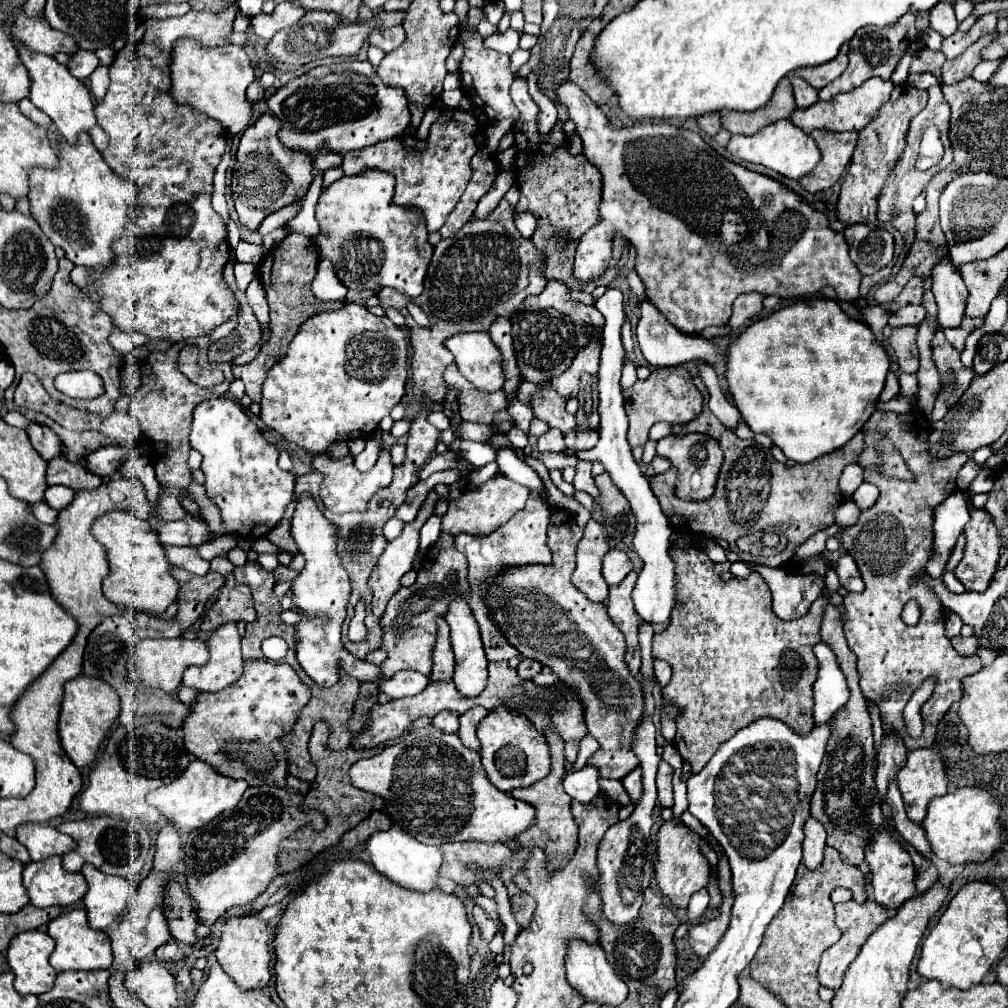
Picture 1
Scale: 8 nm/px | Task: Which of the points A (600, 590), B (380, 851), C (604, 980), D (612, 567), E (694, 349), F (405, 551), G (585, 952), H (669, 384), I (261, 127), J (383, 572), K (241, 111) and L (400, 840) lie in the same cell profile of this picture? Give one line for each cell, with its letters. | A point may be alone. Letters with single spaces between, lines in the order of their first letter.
A
B L
C G
D
E
F J
H
I
K

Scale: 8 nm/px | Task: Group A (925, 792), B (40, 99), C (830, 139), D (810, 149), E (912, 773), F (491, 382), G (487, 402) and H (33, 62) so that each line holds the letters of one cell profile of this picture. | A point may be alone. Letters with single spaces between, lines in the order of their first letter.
A E
B H
C
D
F
G

